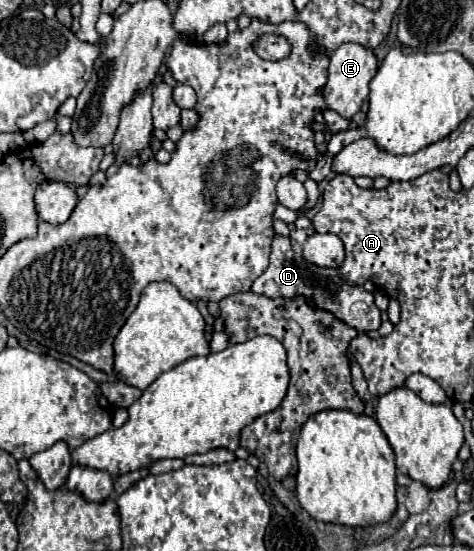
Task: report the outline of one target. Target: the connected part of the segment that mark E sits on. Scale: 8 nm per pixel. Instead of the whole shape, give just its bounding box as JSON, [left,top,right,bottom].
[322,43,378,119]

